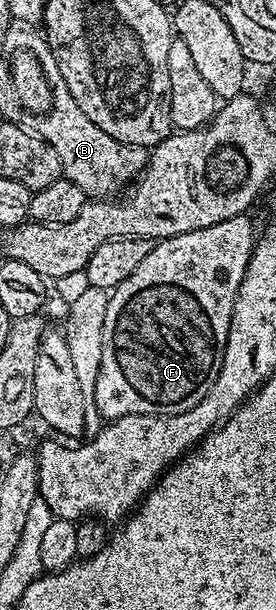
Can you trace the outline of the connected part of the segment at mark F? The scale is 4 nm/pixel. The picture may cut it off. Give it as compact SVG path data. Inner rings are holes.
M245 214L226 218L226 222L214 222L214 226L202 230L155 241L138 270L126 282L111 289L102 326L101 369L94 389L94 402L105 421L126 414L182 414L210 394L210 386L214 386L218 370L222 370L222 354L226 350L238 286L242 286L252 247L258 239L250 217Z

